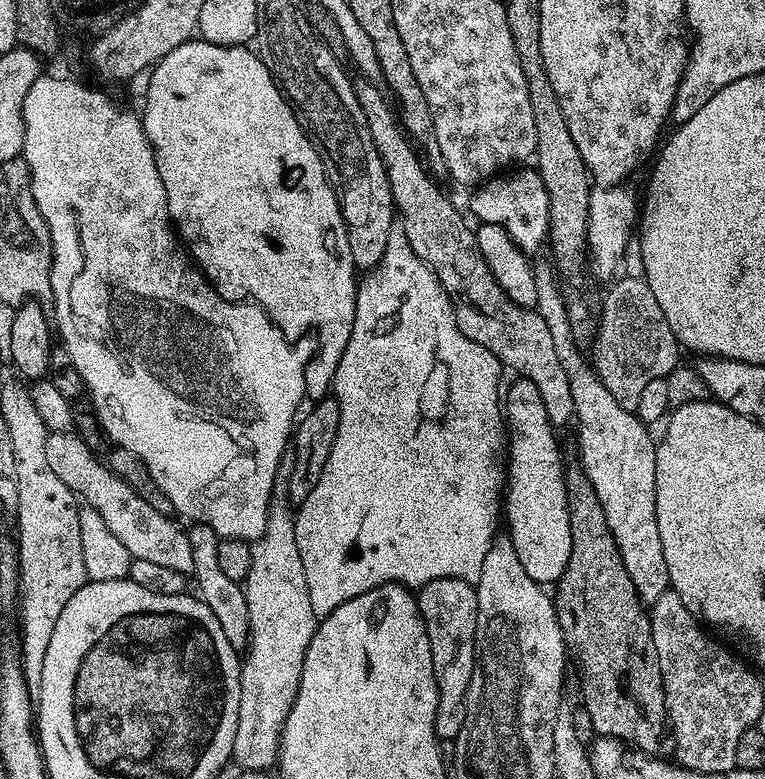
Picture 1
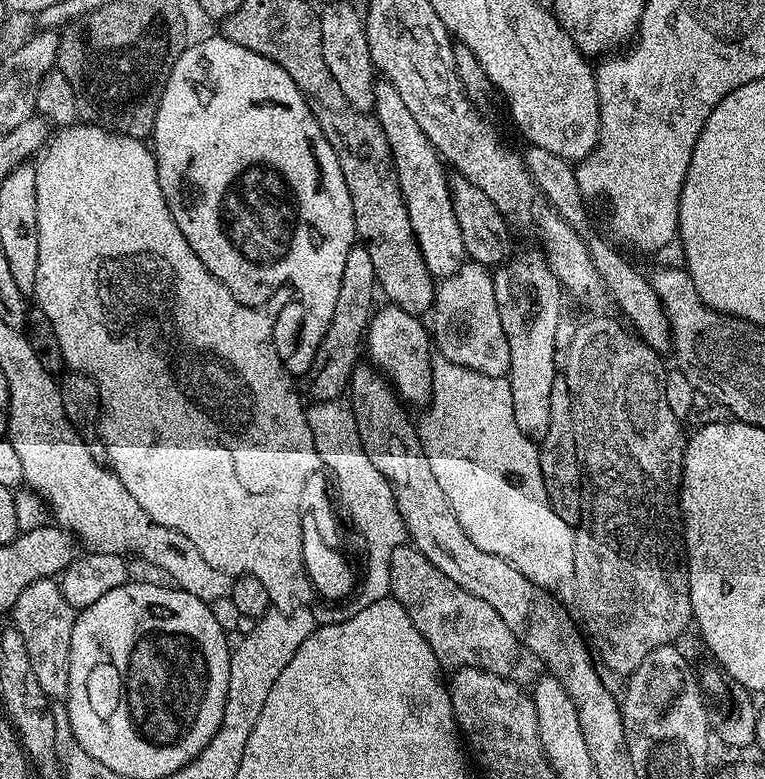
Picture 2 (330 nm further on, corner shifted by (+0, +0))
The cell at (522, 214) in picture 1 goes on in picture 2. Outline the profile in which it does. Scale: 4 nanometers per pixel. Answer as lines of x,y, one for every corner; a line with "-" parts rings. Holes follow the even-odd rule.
517,251
495,269
492,281
494,282
494,302
498,302
498,318
502,318
502,330
506,330
510,342
512,367
507,378
514,398
514,422
518,422
518,430
522,430
522,434
539,442
546,438
546,430
550,430
550,394
558,378
558,364
552,361
552,340
548,336
556,336
560,332
562,289
543,251
535,251

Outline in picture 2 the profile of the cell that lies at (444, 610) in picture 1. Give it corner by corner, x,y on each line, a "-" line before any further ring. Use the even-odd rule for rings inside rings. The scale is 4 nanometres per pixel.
401,546
394,550
389,562
389,586
391,599
398,601
406,614
410,614
410,622
418,626
418,634
426,638
430,650
434,650
434,658
438,658
445,669
477,668
499,676
513,675
522,644
510,626
498,618
494,606
450,582
450,578
416,548

